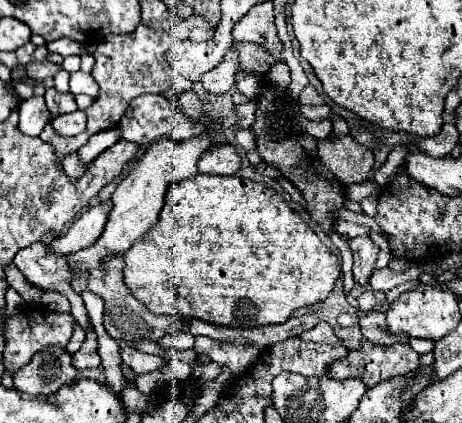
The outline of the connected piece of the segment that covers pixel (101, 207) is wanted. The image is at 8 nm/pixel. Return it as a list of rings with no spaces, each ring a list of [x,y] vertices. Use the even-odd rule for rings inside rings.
[[[107,200],[89,208],[85,214],[79,216],[79,220],[73,222],[73,226],[65,236],[59,236],[55,238],[55,242],[51,242],[49,252],[73,254],[95,244],[99,234],[103,234],[103,226],[107,222],[107,212],[111,212],[111,206],[113,202]]]

